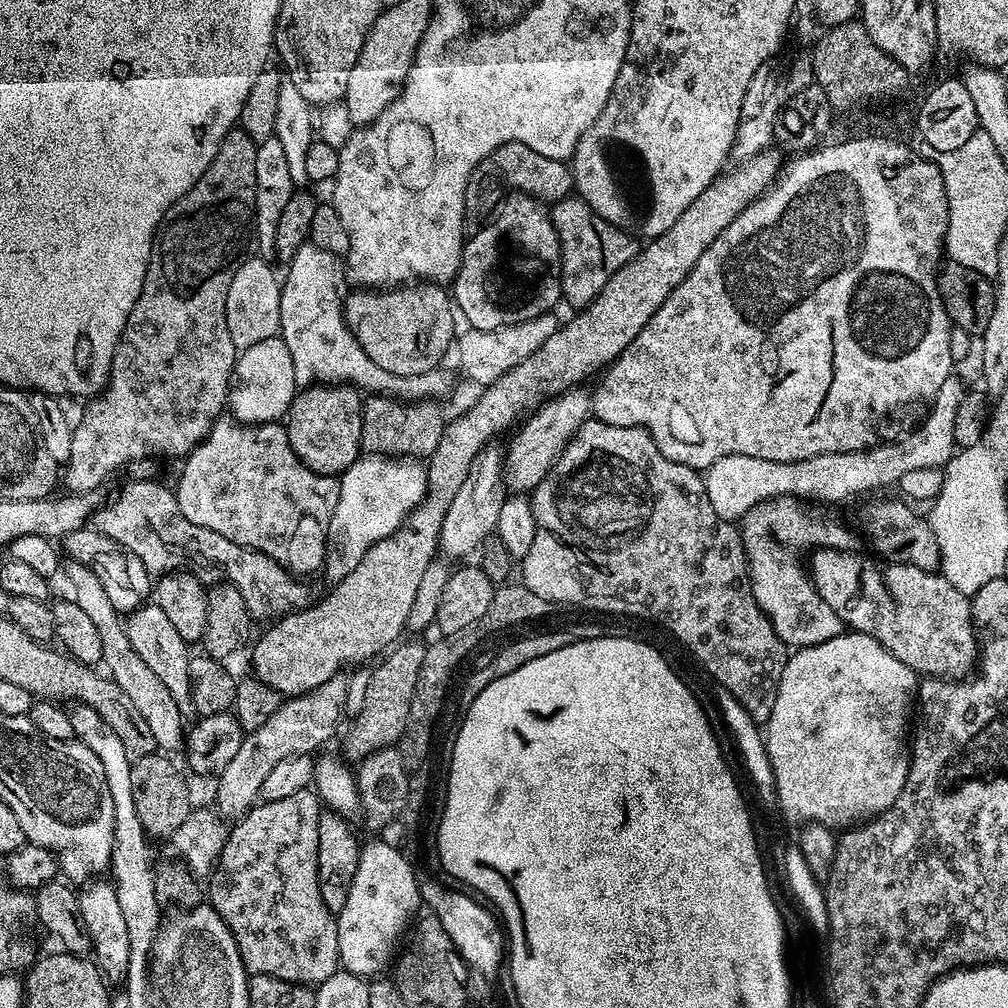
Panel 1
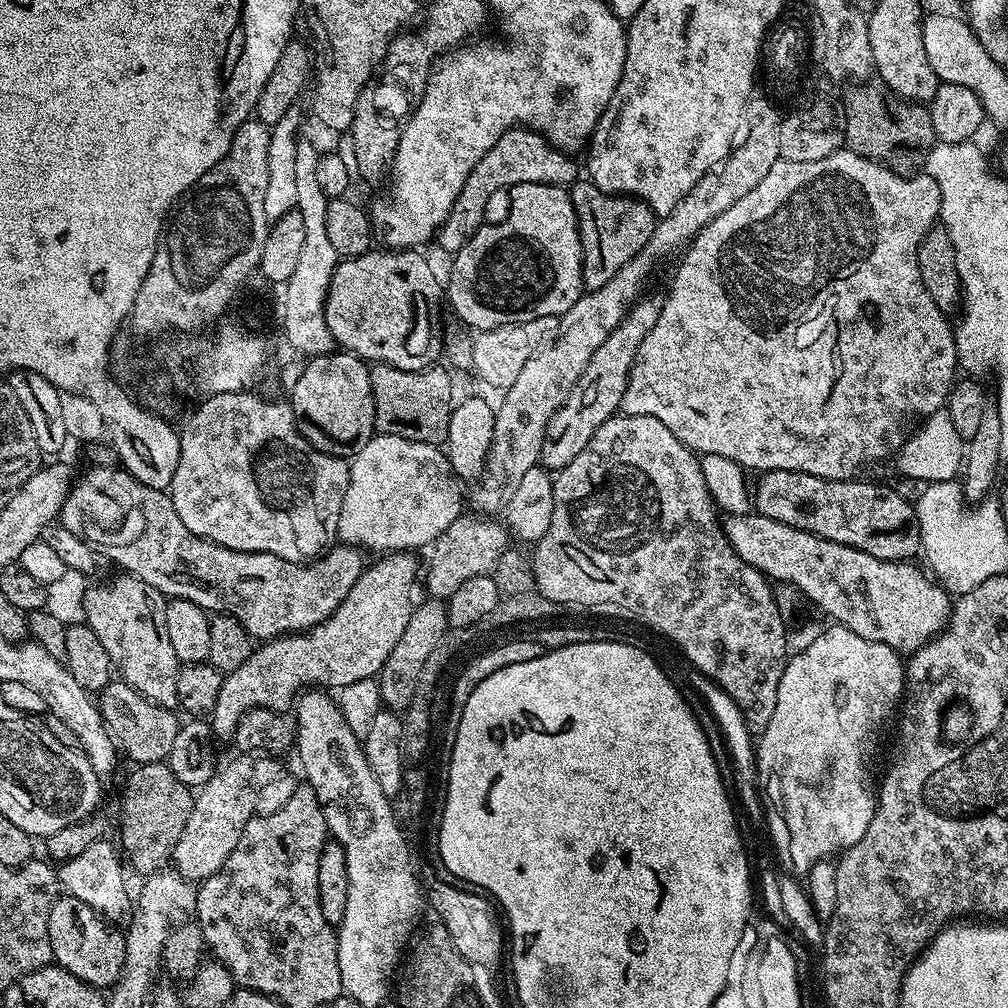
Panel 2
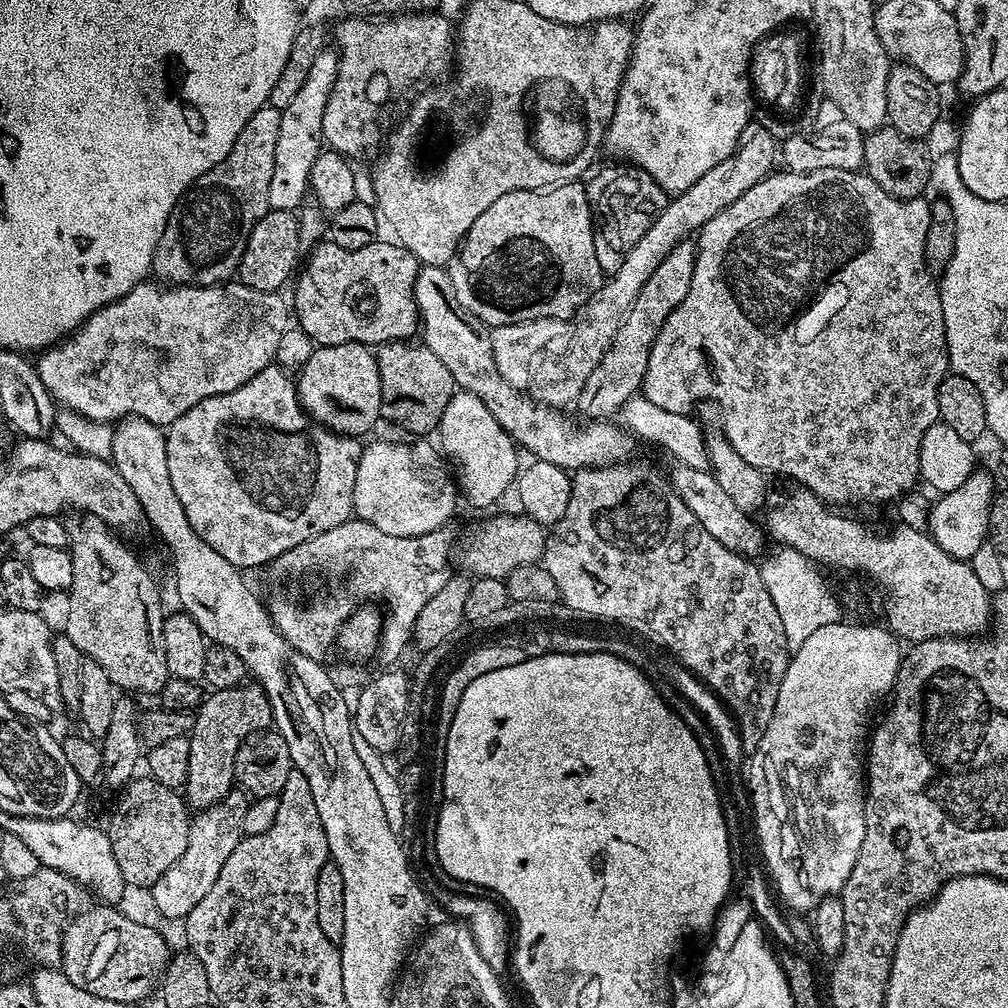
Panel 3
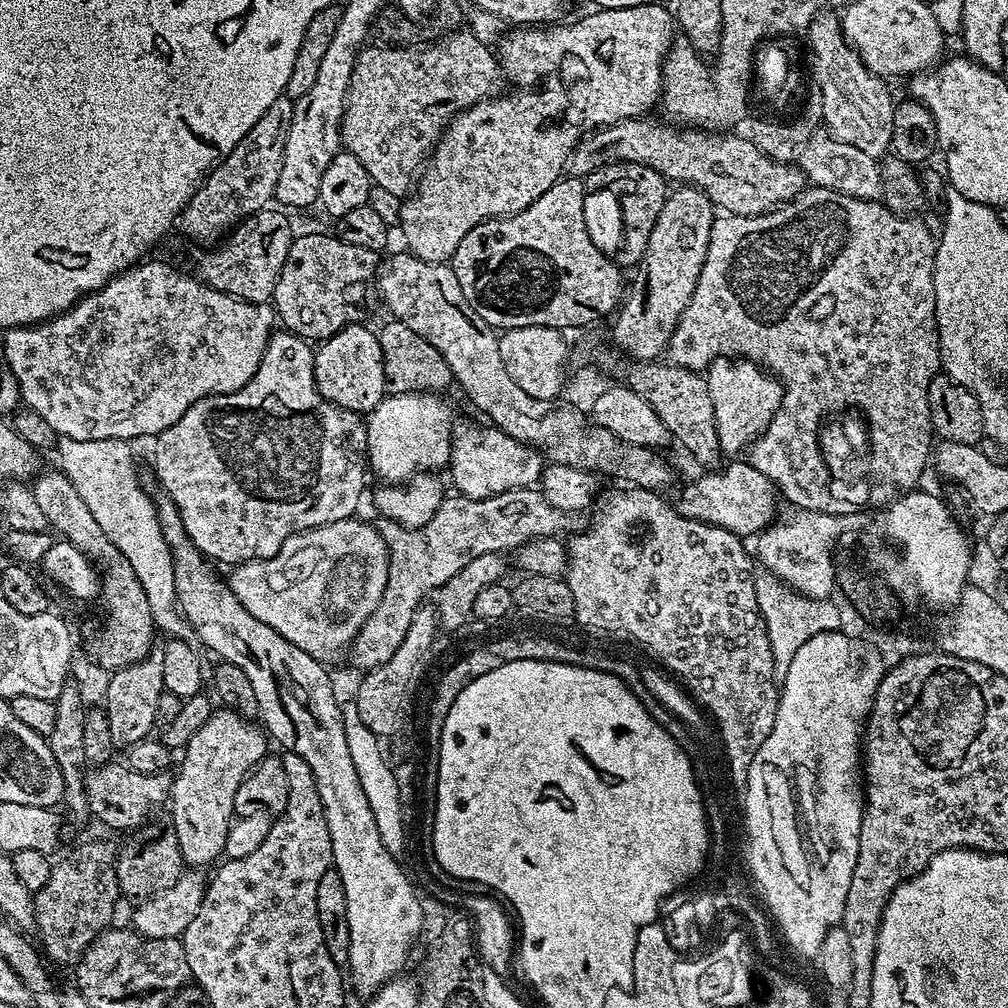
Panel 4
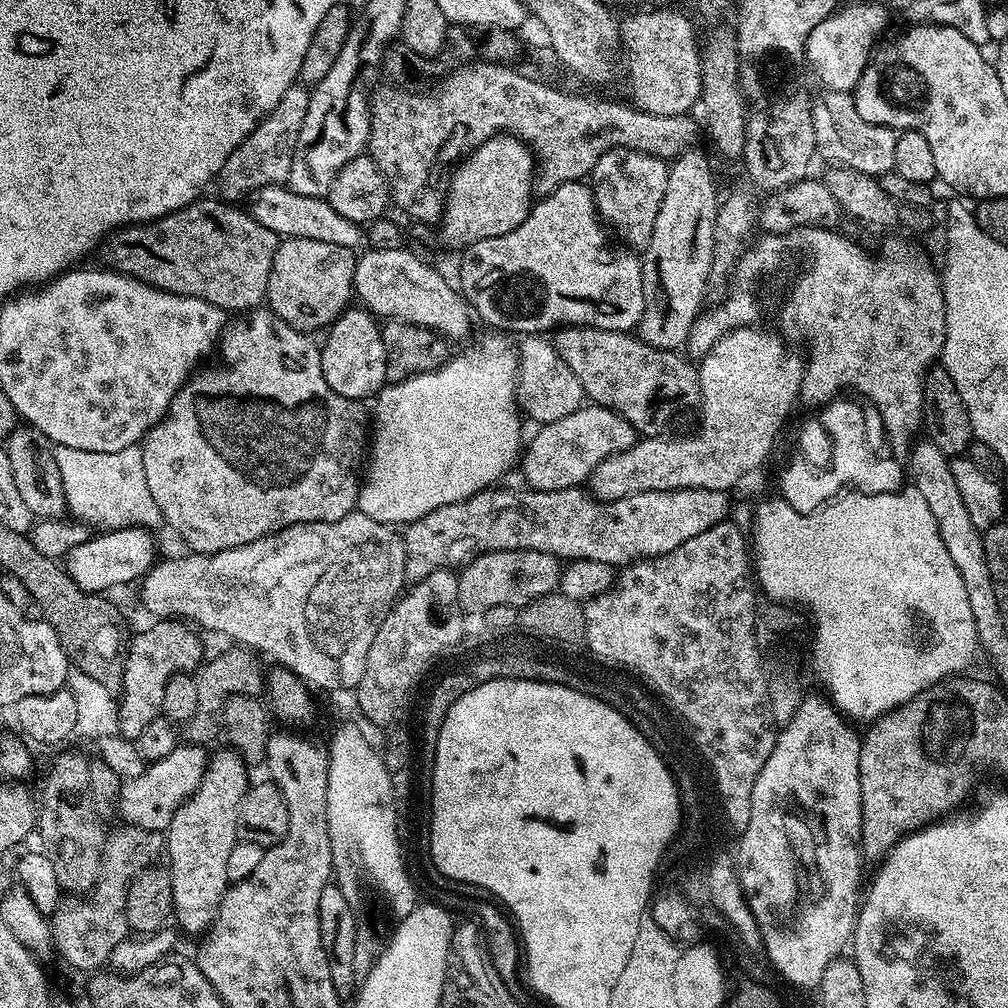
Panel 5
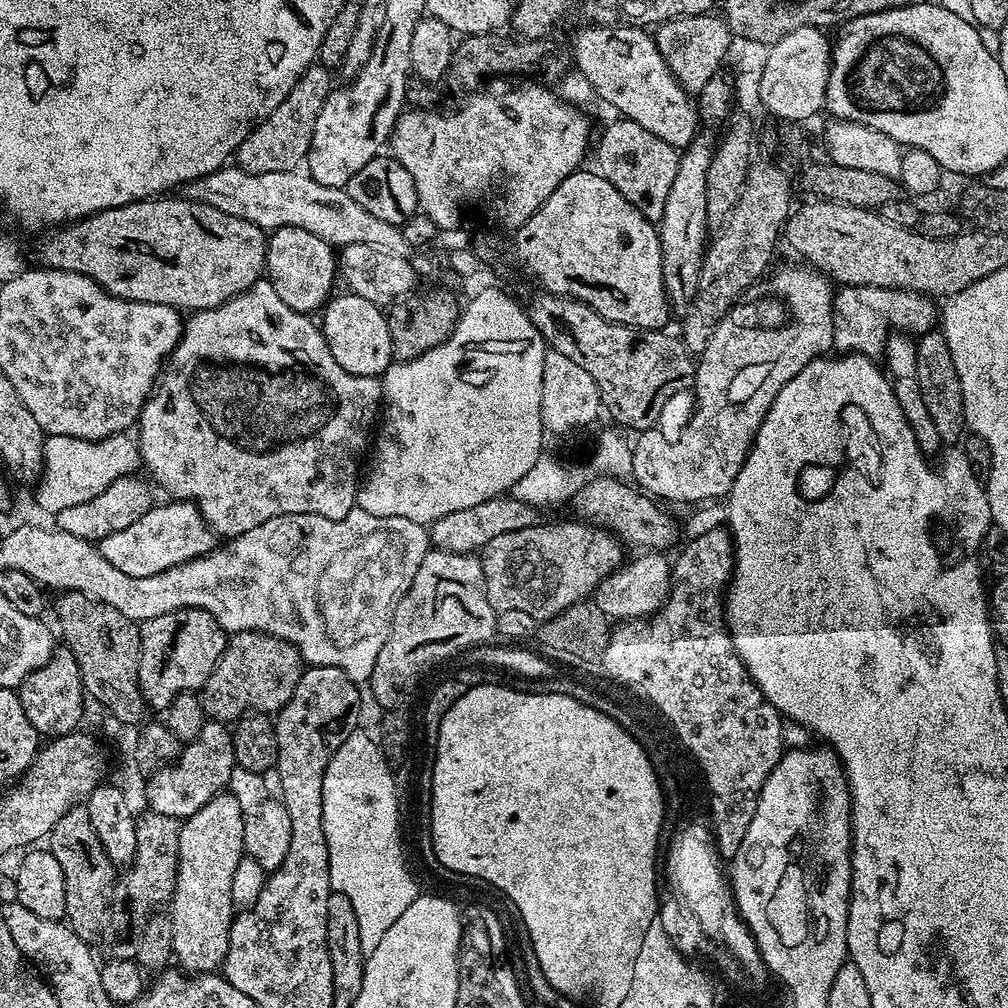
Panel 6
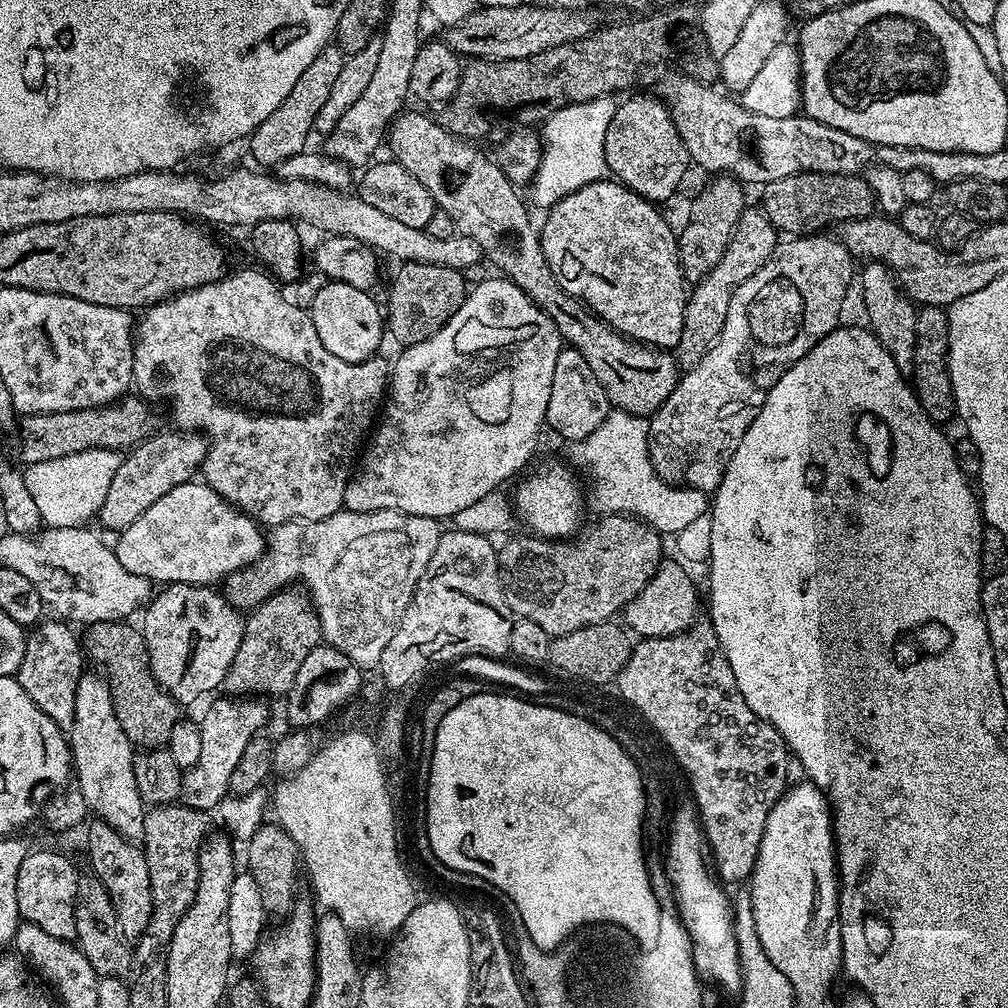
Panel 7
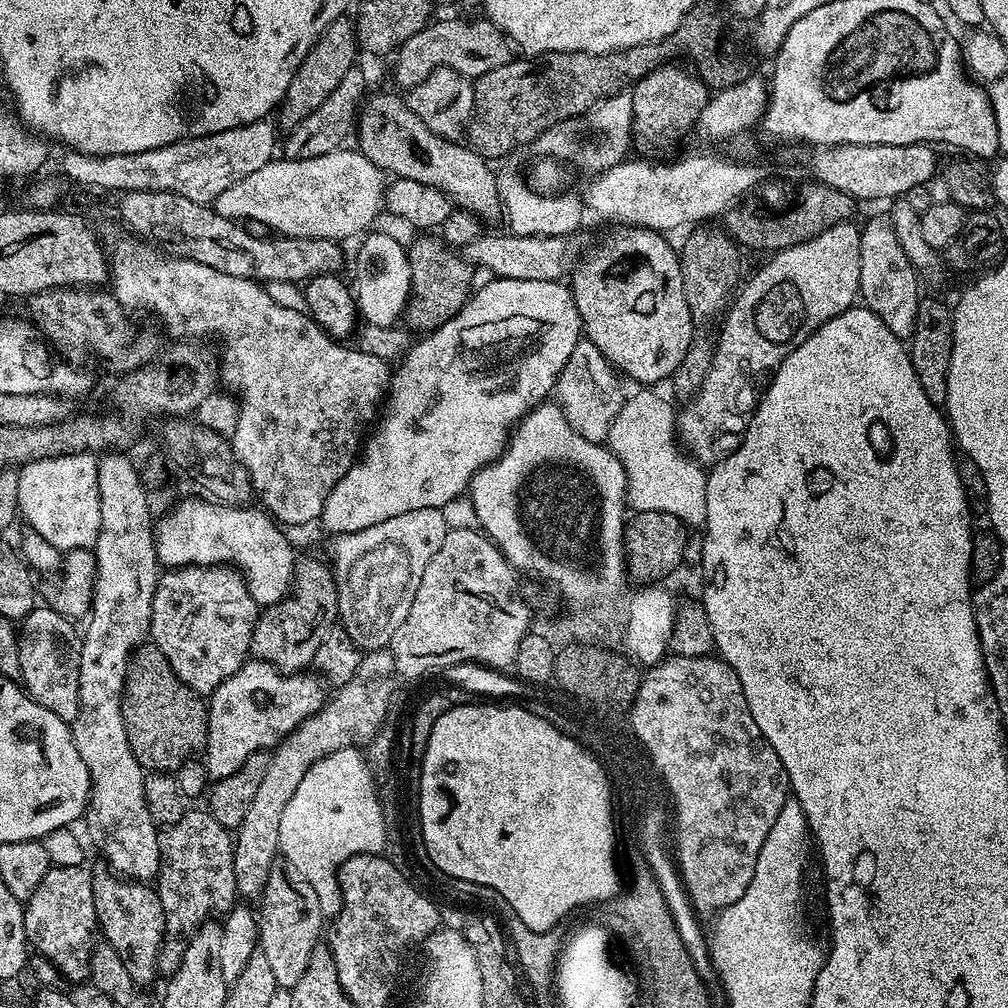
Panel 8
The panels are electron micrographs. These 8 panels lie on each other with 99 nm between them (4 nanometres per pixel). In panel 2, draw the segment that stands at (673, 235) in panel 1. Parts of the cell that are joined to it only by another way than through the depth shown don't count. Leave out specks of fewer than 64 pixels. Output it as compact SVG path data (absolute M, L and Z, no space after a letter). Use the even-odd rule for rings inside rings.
M389 551L381 555L377 564L369 563L365 567L358 582L350 586L350 594L342 598L338 610L334 610L330 618L305 631L290 632L287 636L273 636L272 639L253 647L250 658L246 658L242 666L224 676L216 704L210 713L211 731L215 735L217 732L220 736L231 737L236 731L240 715L252 708L268 708L271 712L283 713L293 707L298 694L305 690L347 690L351 683L379 677L386 658L390 658L390 650L394 650L398 638L402 638L406 631L406 622L410 622L414 607L412 587L418 584L416 560L412 556L415 555L411 551Z

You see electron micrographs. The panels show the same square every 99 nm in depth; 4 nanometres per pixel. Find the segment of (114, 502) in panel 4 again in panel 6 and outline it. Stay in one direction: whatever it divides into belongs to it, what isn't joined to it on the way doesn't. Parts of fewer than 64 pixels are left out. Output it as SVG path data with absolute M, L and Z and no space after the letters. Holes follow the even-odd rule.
M121 434L105 440L83 440L69 436L48 436L44 442L44 475L35 489L41 510L55 514L66 510L66 506L90 502L90 498L102 494L102 490L106 490L118 478L133 475L141 467L140 446L130 437Z

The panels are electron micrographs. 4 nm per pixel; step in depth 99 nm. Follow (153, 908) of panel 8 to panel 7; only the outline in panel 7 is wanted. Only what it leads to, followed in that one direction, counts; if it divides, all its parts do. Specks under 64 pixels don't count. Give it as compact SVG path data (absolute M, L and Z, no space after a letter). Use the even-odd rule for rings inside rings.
M99 818L91 822L86 834L86 852L94 872L93 877L104 886L111 898L120 933L125 939L133 940L147 933L148 924L153 919L149 864L137 843L118 835L108 823Z

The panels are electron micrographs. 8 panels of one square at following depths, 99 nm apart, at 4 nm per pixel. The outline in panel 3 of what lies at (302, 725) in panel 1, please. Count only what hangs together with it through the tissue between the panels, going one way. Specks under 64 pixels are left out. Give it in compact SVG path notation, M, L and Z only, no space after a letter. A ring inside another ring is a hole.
M233 790L228 793L225 800L219 800L214 806L197 811L191 817L186 852L150 889L152 900L162 915L179 921L188 916L190 910L194 910L194 906L202 902L202 898L206 898L210 886L214 886L218 879L222 866L226 866L226 858L234 854L234 846L238 846L242 839L244 815L249 803L249 797L243 791Z

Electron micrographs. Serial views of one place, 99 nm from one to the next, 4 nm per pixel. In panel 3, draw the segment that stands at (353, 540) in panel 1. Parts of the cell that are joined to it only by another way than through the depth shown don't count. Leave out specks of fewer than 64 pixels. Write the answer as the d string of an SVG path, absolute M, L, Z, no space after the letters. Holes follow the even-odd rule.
M374 442L370 445L366 444L360 453L358 471L355 475L354 498L352 499L353 513L357 519L370 522L384 534L391 534L394 537L420 537L422 534L432 533L438 528L445 527L456 510L456 500L459 501L459 498L455 477L441 451L434 444L432 446L426 442L410 442L408 444L404 442Z

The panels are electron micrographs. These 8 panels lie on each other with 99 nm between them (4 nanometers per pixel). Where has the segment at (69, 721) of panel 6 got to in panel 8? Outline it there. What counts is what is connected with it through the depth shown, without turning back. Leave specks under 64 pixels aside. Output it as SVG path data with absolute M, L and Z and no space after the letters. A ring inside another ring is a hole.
M38 606L19 625L18 658L23 687L38 706L73 721L78 714L78 666L80 665L81 633L68 617L50 606Z

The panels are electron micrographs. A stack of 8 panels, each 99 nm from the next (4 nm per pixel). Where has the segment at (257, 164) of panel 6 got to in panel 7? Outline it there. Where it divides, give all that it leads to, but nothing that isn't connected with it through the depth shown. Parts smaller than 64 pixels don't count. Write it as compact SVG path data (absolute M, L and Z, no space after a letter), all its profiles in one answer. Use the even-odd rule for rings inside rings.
M335 46L323 48L318 58L314 58L314 62L302 70L302 78L298 78L298 82L294 82L294 90L286 94L286 102L282 102L282 106L278 106L278 110L274 110L274 114L262 122L262 126L252 131L247 144L249 143L248 148L252 151L253 158L258 163L265 164L260 166L268 170L275 169L277 165L286 162L288 158L294 158L309 147L308 135L313 135L318 110L326 106L330 89L334 87L338 74L342 74L344 57L344 53Z

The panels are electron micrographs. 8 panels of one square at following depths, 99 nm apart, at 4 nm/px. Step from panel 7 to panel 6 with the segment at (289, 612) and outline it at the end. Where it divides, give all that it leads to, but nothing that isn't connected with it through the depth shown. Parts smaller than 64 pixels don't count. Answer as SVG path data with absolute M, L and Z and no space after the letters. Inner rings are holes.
M235 632L200 689L205 717L230 724L249 712L274 714L290 700L303 669L296 648L285 640L264 632Z

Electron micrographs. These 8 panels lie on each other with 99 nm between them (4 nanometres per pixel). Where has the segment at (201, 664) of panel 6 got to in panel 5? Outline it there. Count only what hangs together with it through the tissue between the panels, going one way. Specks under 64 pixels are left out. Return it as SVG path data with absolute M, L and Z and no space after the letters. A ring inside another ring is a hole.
M160 618L152 623L156 624L131 637L122 682L118 689L119 735L125 736L127 740L137 740L142 730L146 730L146 726L150 726L150 722L161 715L160 707L166 682L170 682L170 678L179 672L191 673L199 669L205 659L204 644L200 641L201 633L195 627L179 618Z

